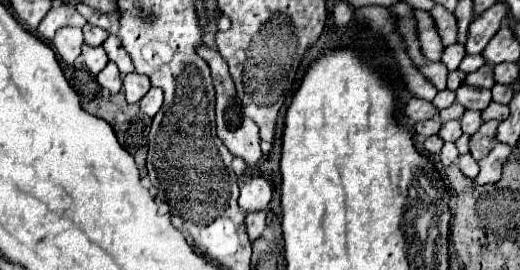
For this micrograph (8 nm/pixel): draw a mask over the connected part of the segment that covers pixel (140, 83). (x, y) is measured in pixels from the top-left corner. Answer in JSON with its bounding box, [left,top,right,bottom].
[122,73,150,103]

